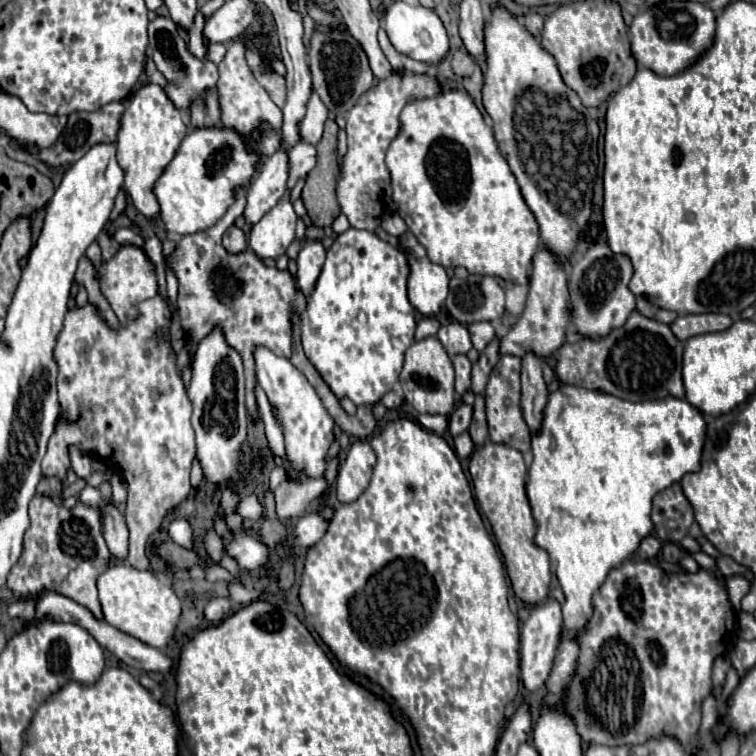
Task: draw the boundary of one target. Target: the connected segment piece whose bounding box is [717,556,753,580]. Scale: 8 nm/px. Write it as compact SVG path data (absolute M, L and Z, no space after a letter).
M729 556L717 558L717 566L719 566L719 570L725 574L725 578L729 578L729 576L733 576L733 574L741 574L741 576L745 576L747 580L753 580L753 572L751 572L747 566L737 564L737 562L735 562L733 558L729 558Z

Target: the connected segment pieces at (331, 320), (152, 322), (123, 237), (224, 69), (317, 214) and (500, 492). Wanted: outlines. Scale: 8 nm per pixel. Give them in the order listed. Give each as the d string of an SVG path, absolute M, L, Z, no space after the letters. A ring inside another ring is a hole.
M349 228L339 234L329 248L317 286L309 296L305 312L301 314L301 340L307 358L337 398L347 396L357 406L377 404L381 396L393 390L399 380L403 354L413 344L415 334L415 310L407 298L407 276L409 266L405 254L377 238L373 232Z
M155 296L153 300L145 300L141 302L139 306L139 318L133 320L129 326L123 326L119 332L115 330L109 330L107 324L103 322L103 318L97 314L95 306L87 304L83 308L73 308L67 312L65 316L65 322L63 322L63 330L61 334L57 336L57 346L53 350L53 354L57 354L57 368L59 368L59 374L57 374L57 390L59 390L59 404L61 404L61 418L57 420L57 426L55 426L55 432L51 434L49 438L49 444L47 444L47 454L43 458L43 474L45 476L55 476L59 478L61 482L65 482L65 476L67 472L71 470L71 462L69 462L69 446L77 446L83 454L101 454L101 458L111 458L119 468L121 468L121 474L127 482L127 490L129 490L129 498L127 498L127 506L125 506L125 522L127 522L127 528L129 528L129 558L127 562L137 568L137 570L149 570L153 572L151 568L151 562L149 562L149 556L147 556L147 540L149 536L161 526L161 520L165 518L165 514L169 510L173 510L175 506L179 506L183 500L187 500L189 492L191 492L191 484L189 484L189 472L191 472L191 464L195 460L195 436L193 436L193 428L191 428L191 402L187 398L187 390L183 386L183 380L179 378L177 374L177 368L175 368L175 354L171 350L171 344L169 340L163 336L159 338L157 336L157 330L169 330L169 320L171 320L171 310L169 310L169 304L167 300L163 300L161 296Z
M119 228L113 234L113 240L117 240L119 244L133 244L133 246L143 246L143 238L139 234L135 234L131 228Z
M227 52L223 60L219 63L219 82L217 82L217 90L221 96L221 122L223 126L235 128L239 130L247 140L257 142L259 144L259 154L261 156L271 156L277 148L279 148L279 140L281 140L281 120L283 114L281 110L275 106L275 102L271 100L271 96L265 92L265 88L259 86L259 82L255 80L253 72L249 70L243 52ZM259 122L269 122L273 128L271 132L267 132L267 136L261 136L257 132Z
M335 120L325 122L323 138L317 144L317 166L307 174L301 200L307 208L311 222L317 228L331 226L339 216L339 204L335 196L337 184L337 124Z
M485 442L479 450L471 454L469 472L475 486L479 508L487 516L493 528L497 546L505 558L505 568L515 596L529 606L541 604L543 598L547 598L549 594L551 566L549 566L549 554L545 554L545 550L541 550L533 542L537 524L533 522L533 512L529 510L529 500L525 494L527 466L523 462L521 452L505 444Z

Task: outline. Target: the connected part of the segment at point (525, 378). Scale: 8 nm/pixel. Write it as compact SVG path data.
M527 354L523 358L523 372L521 372L521 412L529 426L531 434L537 434L541 430L543 422L543 408L547 402L547 386L541 376L539 358L533 354Z

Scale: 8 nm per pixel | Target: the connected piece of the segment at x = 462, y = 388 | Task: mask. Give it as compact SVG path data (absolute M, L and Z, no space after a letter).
M455 356L453 360L455 366L455 390L457 394L465 394L471 386L471 362L467 356Z

